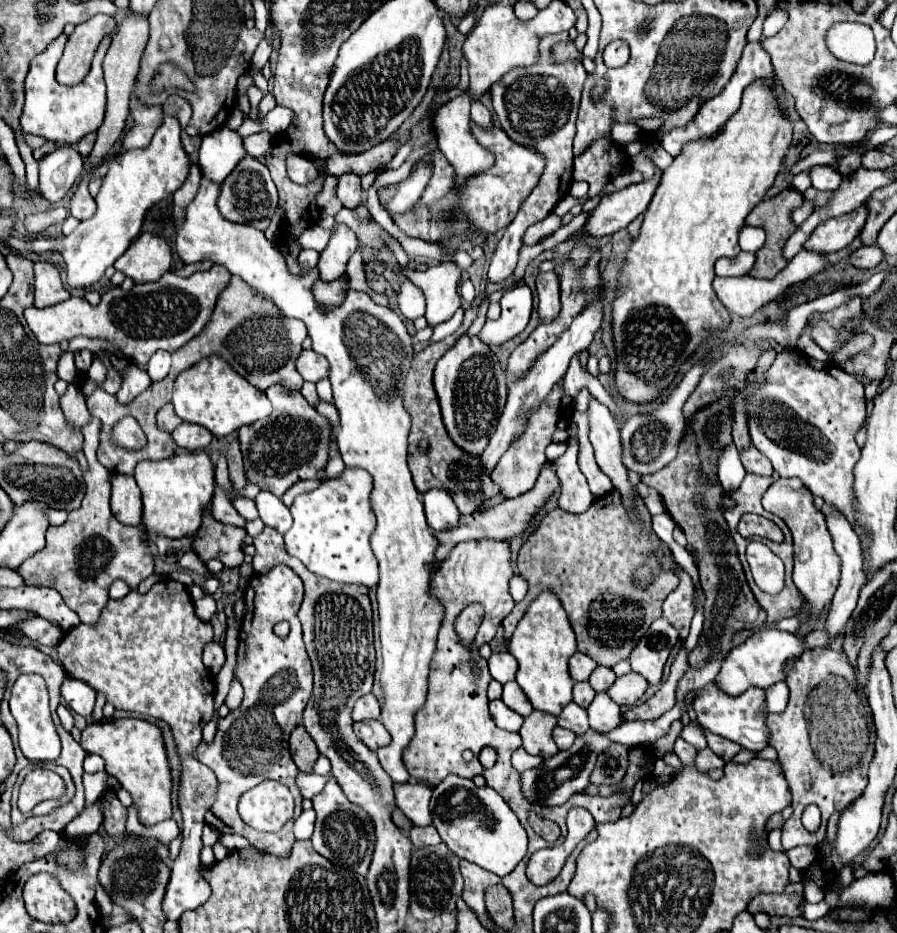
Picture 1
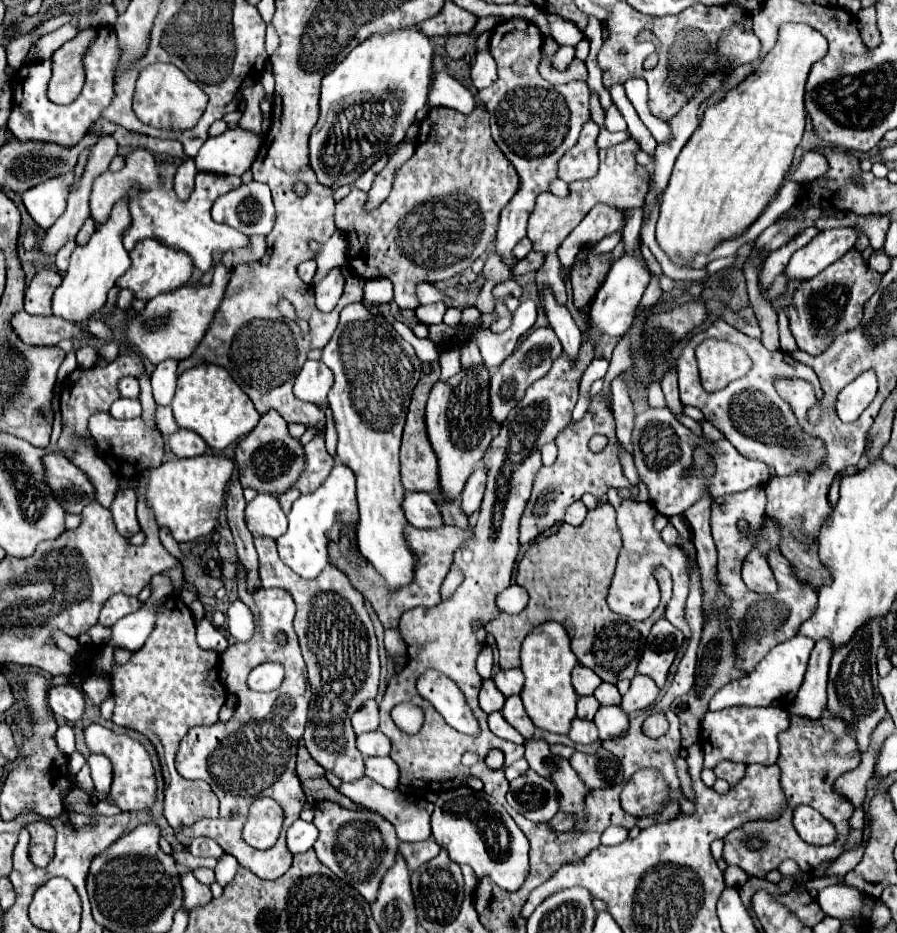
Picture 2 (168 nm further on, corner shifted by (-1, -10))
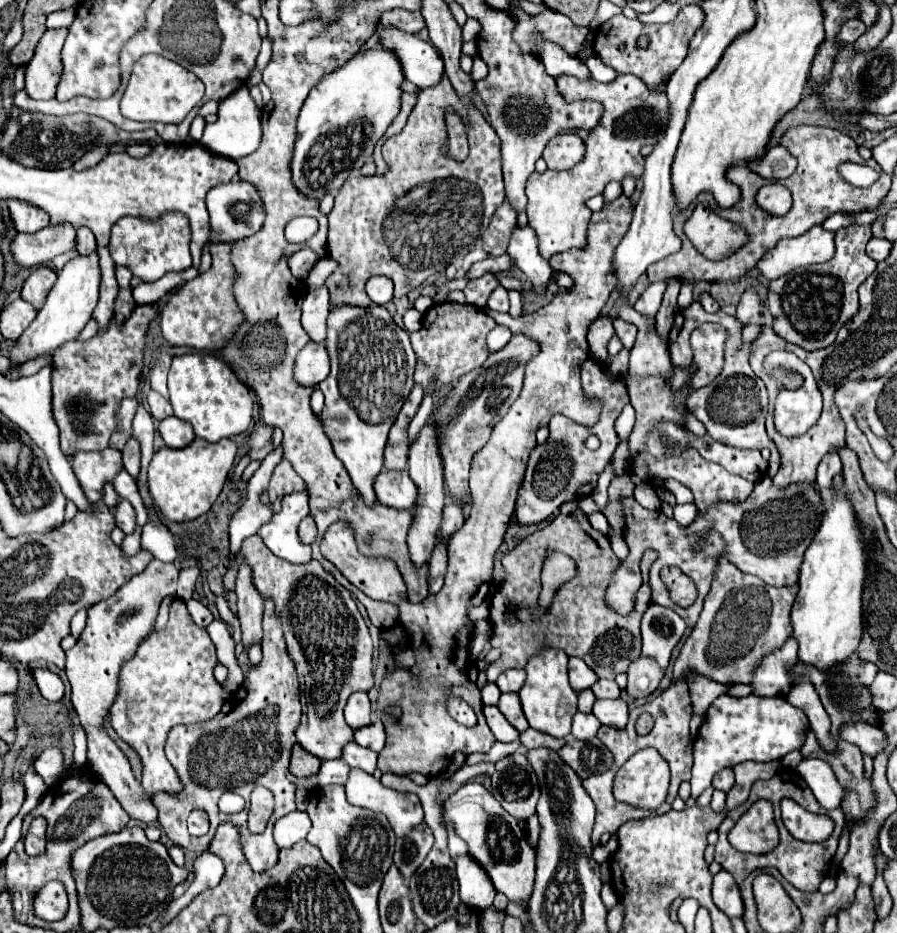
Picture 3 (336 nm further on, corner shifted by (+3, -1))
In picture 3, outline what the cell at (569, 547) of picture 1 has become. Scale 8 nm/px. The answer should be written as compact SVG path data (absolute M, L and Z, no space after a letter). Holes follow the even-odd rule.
M580 510L568 516L554 516L552 522L548 522L542 530L536 530L534 534L524 538L514 550L510 550L502 558L502 566L506 568L508 578L506 582L502 582L502 586L498 586L490 600L490 622L494 630L492 646L502 650L502 656L496 662L488 664L488 682L494 682L504 670L524 668L526 662L544 646L560 648L568 656L582 658L596 672L598 678L614 680L616 674L626 672L630 662L640 658L640 618L648 608L652 594L648 582L644 582L642 588L636 592L634 610L628 616L614 612L606 604L604 594L618 564L620 560L614 556L608 538L596 532L590 526L586 514L582 514ZM548 548L556 548L574 558L578 564L578 576L566 582L556 592L552 606L544 612L538 610L538 594L540 570ZM536 616L540 616L540 620L536 620Z

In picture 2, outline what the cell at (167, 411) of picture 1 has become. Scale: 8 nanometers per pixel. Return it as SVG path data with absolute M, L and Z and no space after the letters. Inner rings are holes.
M156 407L156 427L160 429L160 433L164 437L178 431L178 425L174 421L174 415L172 415L170 407Z

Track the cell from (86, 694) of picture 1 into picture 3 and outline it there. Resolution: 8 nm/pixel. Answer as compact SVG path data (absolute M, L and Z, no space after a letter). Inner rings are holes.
M36 668L32 672L34 682L40 690L40 694L48 700L48 702L60 702L64 696L64 682L60 680L58 674L54 674L48 668Z

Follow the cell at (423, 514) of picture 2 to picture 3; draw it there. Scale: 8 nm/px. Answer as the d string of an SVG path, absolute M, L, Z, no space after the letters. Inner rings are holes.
M382 470L374 478L374 492L380 504L392 508L414 508L416 484L406 470Z

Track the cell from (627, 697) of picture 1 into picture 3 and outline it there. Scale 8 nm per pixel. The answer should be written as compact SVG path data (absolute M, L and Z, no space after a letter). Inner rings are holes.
M640 656L628 668L628 686L626 692L630 698L648 698L660 684L664 672L654 658Z

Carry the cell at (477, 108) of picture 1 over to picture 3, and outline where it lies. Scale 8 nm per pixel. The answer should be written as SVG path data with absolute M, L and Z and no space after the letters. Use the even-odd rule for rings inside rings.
M380 22L374 26L374 34L378 36L378 46L390 50L398 58L406 80L422 90L440 82L444 74L444 62L430 42L422 40L416 34L386 28Z

